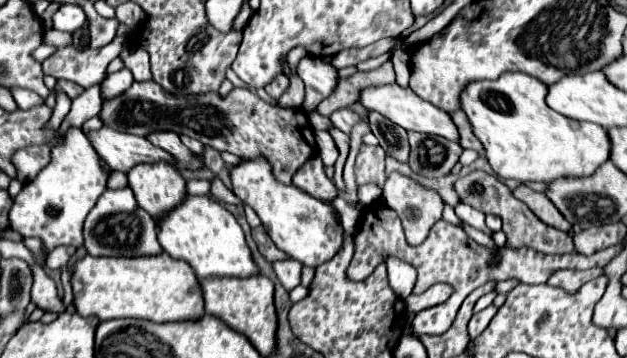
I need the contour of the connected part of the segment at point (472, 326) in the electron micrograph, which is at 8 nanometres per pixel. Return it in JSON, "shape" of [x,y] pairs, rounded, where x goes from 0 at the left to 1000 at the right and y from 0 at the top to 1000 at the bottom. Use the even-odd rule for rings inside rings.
{"shape":[[[777,855],[777,860],[767,866],[764,877],[758,877],[758,883],[751,888],[751,899],[748,899],[748,939],[751,939],[751,944],[761,944],[761,939],[780,911],[783,888],[789,883],[789,872],[793,872],[789,855]]]}

